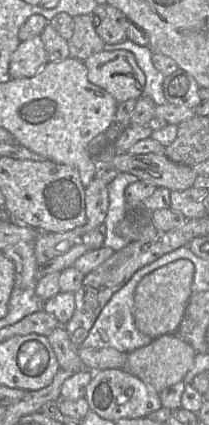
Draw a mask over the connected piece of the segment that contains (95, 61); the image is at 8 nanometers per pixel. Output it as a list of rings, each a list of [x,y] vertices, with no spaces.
[[[103,50],[83,62],[89,81],[111,94],[118,104],[144,95],[146,77],[131,52]]]

